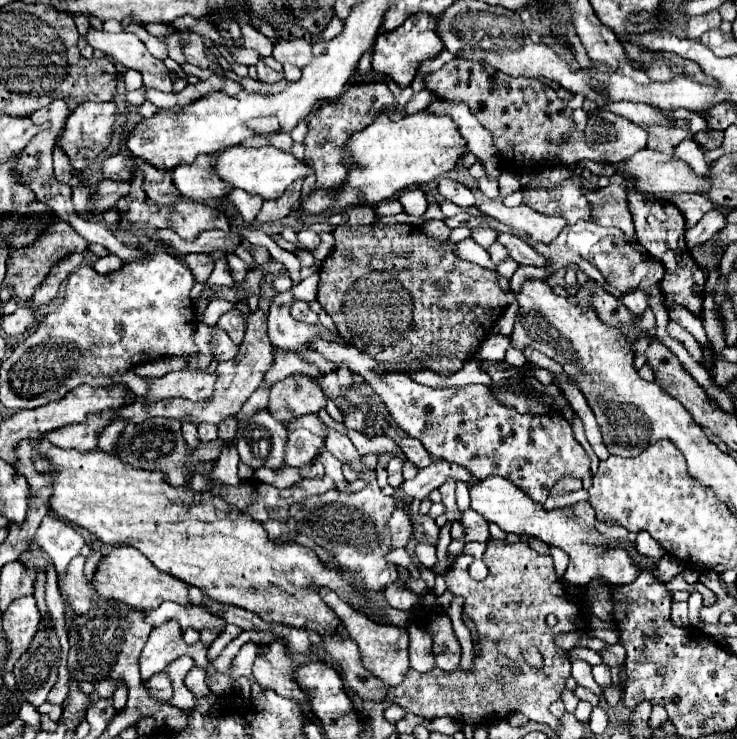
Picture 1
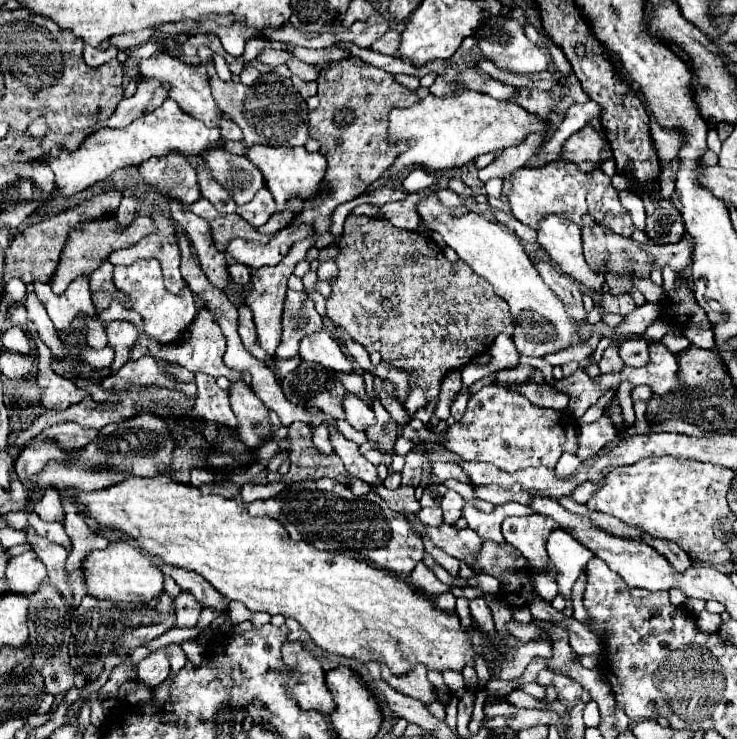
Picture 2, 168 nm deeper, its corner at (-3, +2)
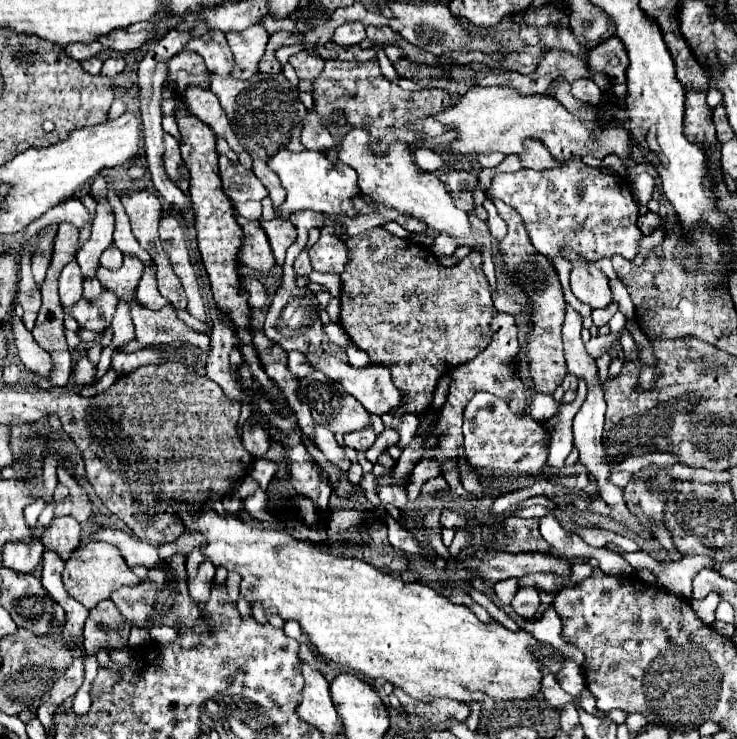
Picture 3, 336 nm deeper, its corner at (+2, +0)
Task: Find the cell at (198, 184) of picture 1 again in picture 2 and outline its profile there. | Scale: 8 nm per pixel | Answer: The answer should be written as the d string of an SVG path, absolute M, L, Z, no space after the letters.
M217 148L205 154L205 162L211 168L211 176L231 194L237 204L247 204L265 186L259 168L245 156L235 156Z

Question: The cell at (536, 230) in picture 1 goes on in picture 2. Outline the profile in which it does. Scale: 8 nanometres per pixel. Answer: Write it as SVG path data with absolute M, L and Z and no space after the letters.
M547 216L537 230L537 240L545 246L547 254L563 270L563 274L581 282L591 292L603 292L605 274L589 268L585 262L579 226L561 216Z

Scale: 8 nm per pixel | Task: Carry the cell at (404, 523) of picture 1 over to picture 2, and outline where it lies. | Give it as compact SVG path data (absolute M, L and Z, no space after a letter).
M441 524L439 528L431 528L427 526L427 536L433 540L435 546L443 548L449 556L457 558L457 560L463 560L471 570L473 574L479 574L481 570L473 568L473 560L477 558L481 546L483 546L483 540L473 532L473 530L457 530L455 526L449 526L449 524Z

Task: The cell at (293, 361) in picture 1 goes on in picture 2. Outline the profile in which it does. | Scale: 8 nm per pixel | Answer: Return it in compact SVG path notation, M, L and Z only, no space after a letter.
M289 290L285 298L285 308L283 308L283 338L275 354L279 358L297 356L299 342L305 336L319 332L321 328L323 328L323 320L317 314L309 294Z

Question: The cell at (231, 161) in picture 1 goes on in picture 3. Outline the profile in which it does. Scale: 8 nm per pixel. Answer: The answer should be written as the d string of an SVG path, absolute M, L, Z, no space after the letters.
M280 150L268 160L268 168L274 170L274 174L280 178L282 188L286 190L286 200L278 208L278 214L282 218L300 210L322 212L328 216L336 216L340 212L354 216L350 198L358 196L360 190L356 186L356 172L350 166L342 162L332 164L322 152L314 152L314 150L302 150L302 152Z

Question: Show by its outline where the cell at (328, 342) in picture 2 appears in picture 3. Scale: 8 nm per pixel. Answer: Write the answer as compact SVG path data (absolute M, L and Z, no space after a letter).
M322 350L320 354L310 352L310 354L306 354L306 358L308 358L308 364L310 364L314 370L320 370L320 372L324 372L326 376L330 376L332 380L340 382L340 384L346 388L346 392L350 392L350 394L352 394L368 412L372 412L372 414L382 416L382 414L390 412L390 408L398 408L398 406L402 404L402 394L400 394L398 388L392 384L390 372L388 372L384 366L366 366L364 370L356 370L354 366L350 366L348 362L342 362L338 356L330 354L330 352L326 352L326 350Z

